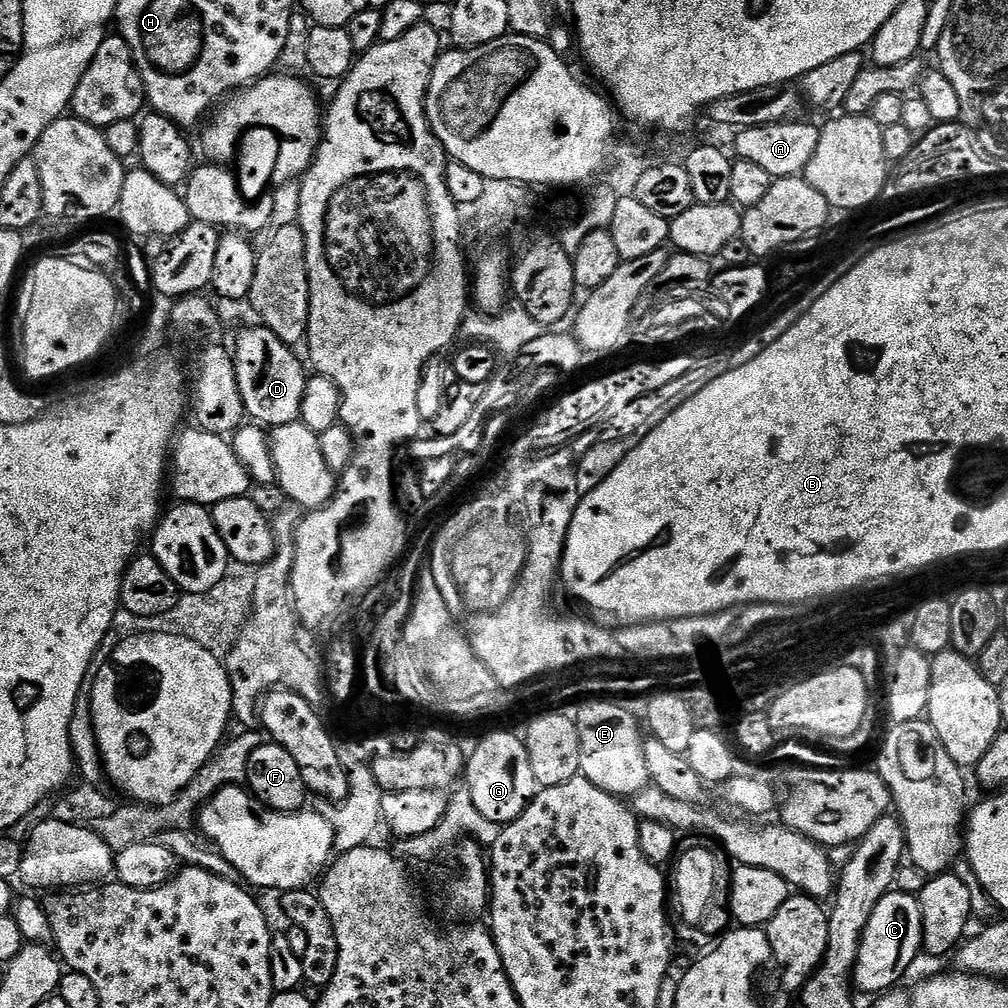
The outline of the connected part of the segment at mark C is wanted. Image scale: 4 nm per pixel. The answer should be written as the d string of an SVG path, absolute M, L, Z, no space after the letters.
M893 890L885 894L882 902L874 906L874 914L870 914L870 922L864 931L864 937L858 950L856 959L856 970L854 973L854 984L857 989L864 992L876 992L875 994L884 994L889 990L895 989L896 984L908 972L908 967L916 960L916 955L921 955L922 945L922 910L920 909L919 899L908 892L899 892Z

